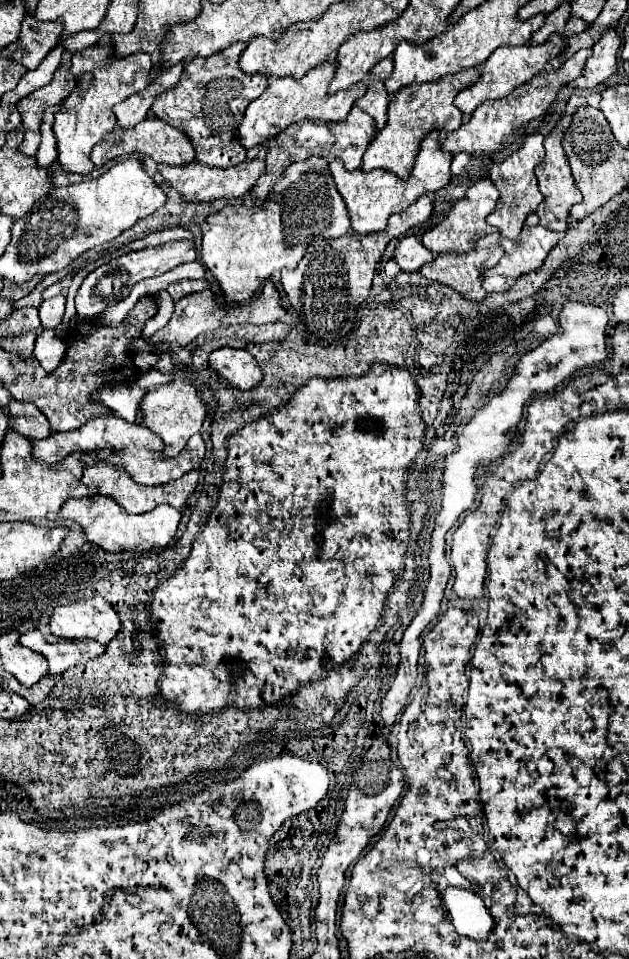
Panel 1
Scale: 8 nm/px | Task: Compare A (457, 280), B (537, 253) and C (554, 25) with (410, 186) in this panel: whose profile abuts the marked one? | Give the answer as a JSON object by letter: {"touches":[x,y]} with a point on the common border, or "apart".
{"A":"apart","B":"apart","C":"apart"}

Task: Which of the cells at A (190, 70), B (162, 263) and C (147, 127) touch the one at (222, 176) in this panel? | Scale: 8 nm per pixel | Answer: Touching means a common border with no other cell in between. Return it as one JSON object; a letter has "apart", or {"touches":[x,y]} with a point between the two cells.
{"A":{"touches":[217,167]},"B":"apart","C":{"touches":[175,166]}}

